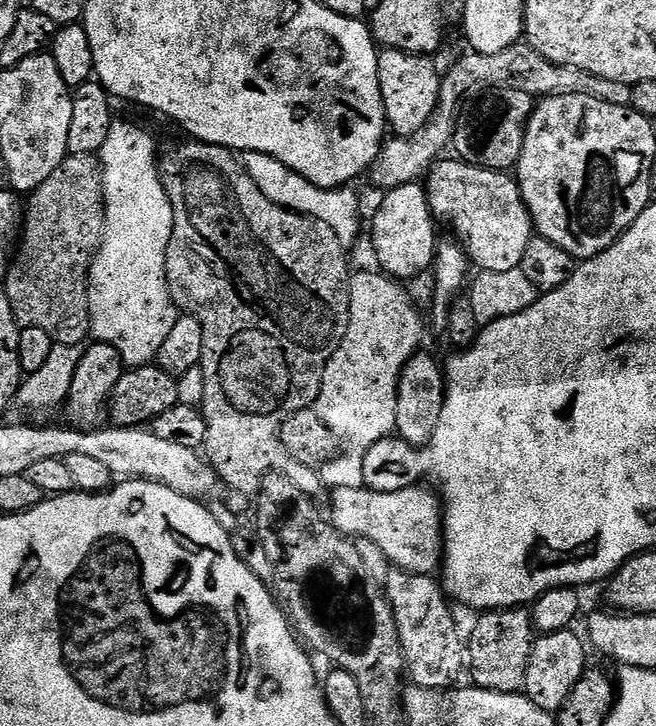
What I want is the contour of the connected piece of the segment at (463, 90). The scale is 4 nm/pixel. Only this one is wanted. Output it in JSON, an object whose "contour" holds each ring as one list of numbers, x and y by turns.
{"contour":[[526,42,515,44,506,50,498,50,498,54,478,54,477,52,469,51,467,55,462,57,449,72,445,71,443,73,440,81,440,101,436,107,436,113,432,115,428,125,422,131,407,138,385,139,380,150,380,157,375,160,370,169,370,177,372,176,374,187,380,188,379,190,387,190,389,188,397,188,398,186,406,186,407,184,415,184,421,178,427,177,432,165,447,153,444,152,447,148,449,151,450,145,453,143,456,134,456,122,462,115,460,103,467,96,473,95,472,97,475,97,485,90,495,90,498,88,502,90,522,90,534,98,557,96,558,94,590,94,590,98,599,98,602,102,610,102,610,106,632,107,631,84,610,82,610,78,598,78,586,70,567,68,561,64,552,64,546,58,542,58,542,54,538,54,538,50,534,50]]}

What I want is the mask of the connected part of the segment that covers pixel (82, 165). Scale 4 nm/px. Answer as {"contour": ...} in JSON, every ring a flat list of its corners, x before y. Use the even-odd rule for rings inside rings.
{"contour":[[70,154,27,197,18,251,7,269,8,281,2,284,21,328,46,330,58,344,83,345,89,339,88,270,103,237,104,173,100,161,95,155]]}

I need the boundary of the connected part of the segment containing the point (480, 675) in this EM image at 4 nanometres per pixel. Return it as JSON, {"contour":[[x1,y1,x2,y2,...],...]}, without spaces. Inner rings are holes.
{"contour":[[527,607,488,610,466,636,466,664,472,668,471,683,495,692,520,692,526,682,526,666,530,666,530,650,534,639,532,614]]}

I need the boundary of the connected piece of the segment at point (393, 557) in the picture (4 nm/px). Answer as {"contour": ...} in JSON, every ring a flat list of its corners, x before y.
{"contour":[[367,486,358,488,333,488,331,523,335,524,339,532,349,538,369,540,378,546,382,546,382,554,386,554,389,564,393,569,409,572,410,574,422,574,432,576,441,567,444,554,444,518,442,515,442,500,439,495,431,492,431,487,417,486,400,490,377,490]]}

